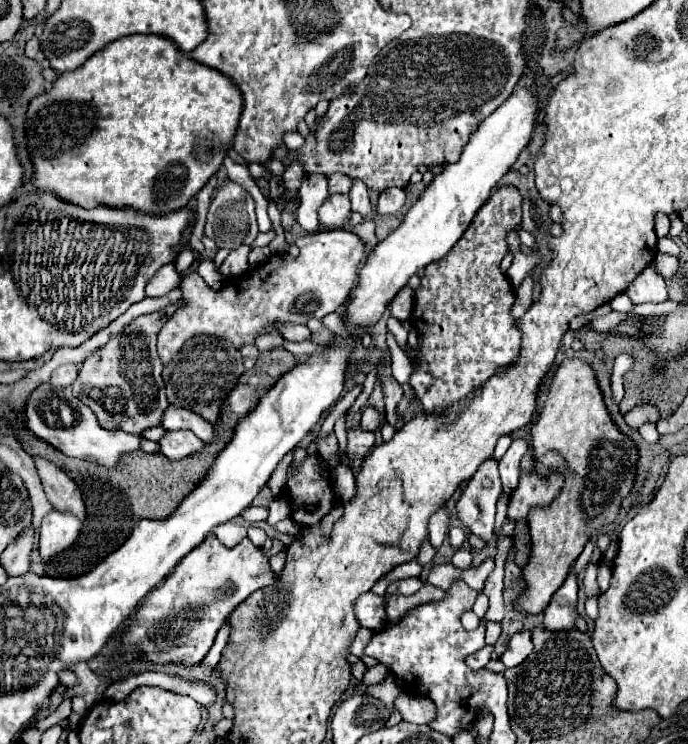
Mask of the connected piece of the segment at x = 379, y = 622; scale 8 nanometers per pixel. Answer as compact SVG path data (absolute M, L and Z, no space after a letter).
M365 592L365 594L361 594L361 598L357 598L355 614L357 614L357 622L361 627L377 631L387 625L385 623L387 622L387 614L385 614L383 598L373 594L373 592Z

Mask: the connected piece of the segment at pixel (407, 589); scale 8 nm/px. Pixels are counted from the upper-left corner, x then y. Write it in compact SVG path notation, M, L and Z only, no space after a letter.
M405 578L405 580L399 580L393 584L393 592L409 596L409 594L415 594L421 586L423 586L421 578Z

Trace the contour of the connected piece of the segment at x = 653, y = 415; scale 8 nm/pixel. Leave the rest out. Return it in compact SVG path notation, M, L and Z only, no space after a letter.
M643 404L636 406L625 414L625 421L633 429L640 429L646 423L657 423L659 420L659 412L653 404Z

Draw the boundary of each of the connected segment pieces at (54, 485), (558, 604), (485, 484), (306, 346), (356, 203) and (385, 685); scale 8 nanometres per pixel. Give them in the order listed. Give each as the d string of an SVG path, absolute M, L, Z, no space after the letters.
M33 456L33 462L41 478L43 490L47 494L47 500L53 504L53 508L69 510L83 520L85 504L81 500L81 490L77 488L77 484L63 470L59 470L53 462L39 458L39 456Z
M569 572L563 586L553 594L549 606L543 612L543 624L547 630L569 630L577 618L577 576Z
M487 460L481 470L477 470L475 478L469 480L461 500L455 506L457 518L461 520L467 532L481 536L483 540L493 538L495 524L495 504L501 496L501 480L495 460Z
M283 342L283 348L291 354L295 354L295 358L299 358L299 360L303 360L305 354L309 356L309 350L319 352L319 344L313 344L313 342Z
M359 180L353 182L349 198L351 198L353 212L359 212L361 216L369 216L373 212L371 202L369 202L369 192L367 192L367 186L363 182L359 182Z
M387 676L387 680L383 680L381 684L375 684L375 686L367 686L363 690L365 696L371 696L371 698L379 698L383 700L389 708L393 706L393 700L403 692L403 688L399 686L399 682L395 680L395 676Z

